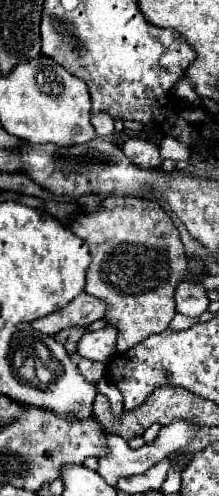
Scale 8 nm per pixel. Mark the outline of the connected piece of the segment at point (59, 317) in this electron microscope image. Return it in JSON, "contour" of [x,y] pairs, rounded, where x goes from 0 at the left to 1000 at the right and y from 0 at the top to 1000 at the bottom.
{"contour":[[[374,589],[356,593],[301,621],[256,625],[201,641],[174,641],[164,649],[146,649],[146,657],[192,669],[192,673],[256,673],[311,657],[402,657],[457,641],[475,641],[493,625],[493,613],[475,613],[475,605]]]}

